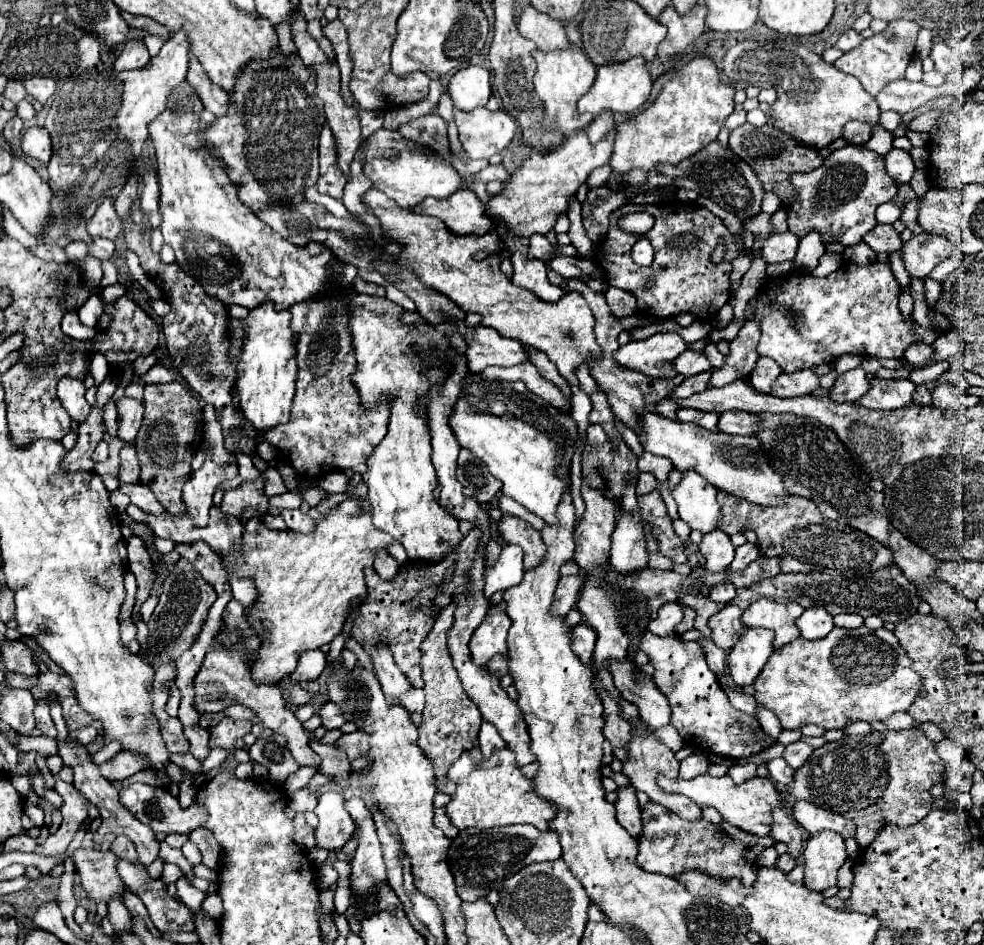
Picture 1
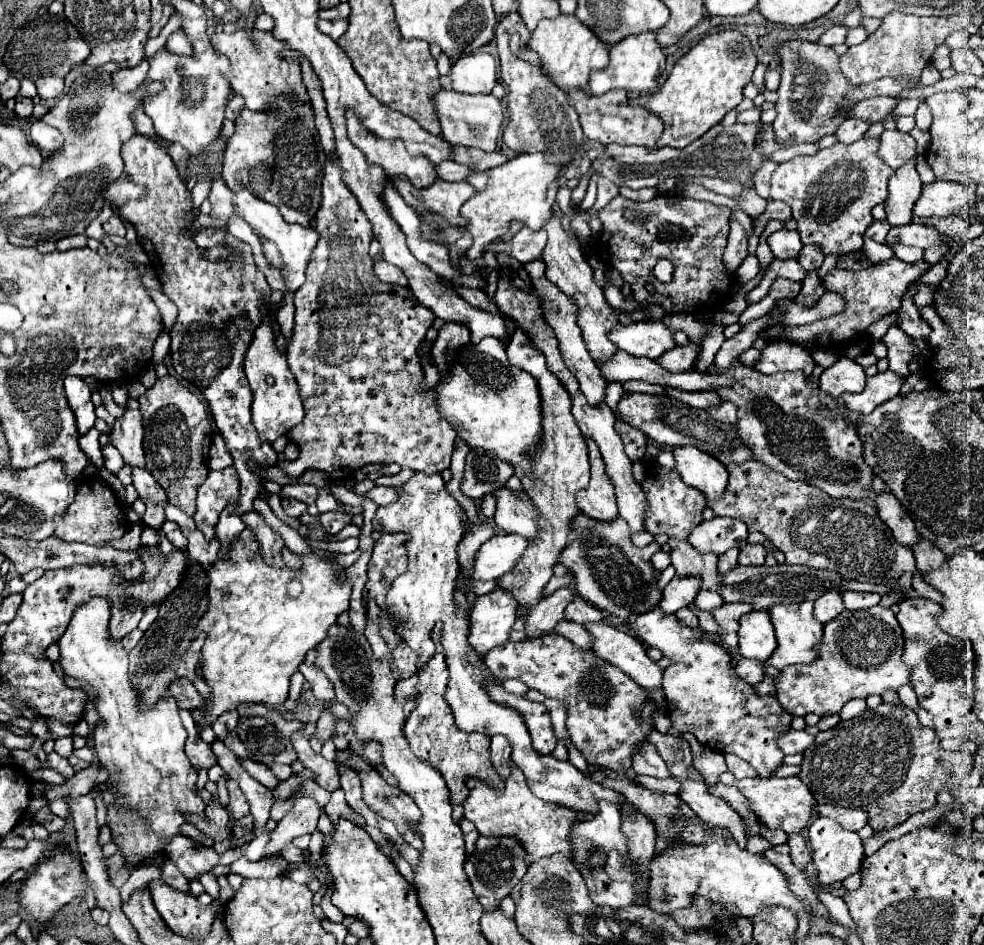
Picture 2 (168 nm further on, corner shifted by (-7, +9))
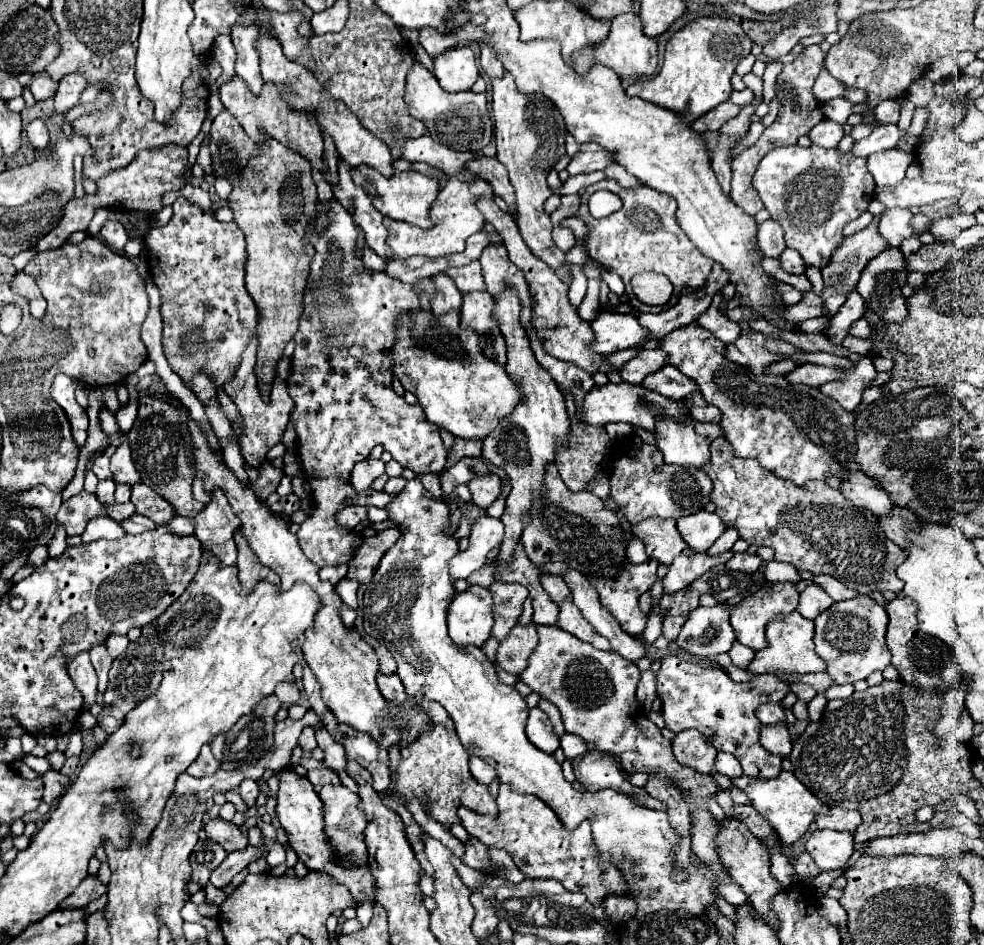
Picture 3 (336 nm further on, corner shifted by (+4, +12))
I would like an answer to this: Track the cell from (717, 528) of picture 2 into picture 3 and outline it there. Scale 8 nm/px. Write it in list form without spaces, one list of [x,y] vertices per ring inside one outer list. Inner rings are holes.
[[[697,512],[677,520],[677,528],[685,540],[685,544],[695,552],[705,552],[709,546],[725,532],[725,522],[717,514],[711,512]]]

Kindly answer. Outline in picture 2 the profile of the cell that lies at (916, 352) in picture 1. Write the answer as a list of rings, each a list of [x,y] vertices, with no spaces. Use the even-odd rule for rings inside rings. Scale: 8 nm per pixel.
[[[914,283],[910,289],[908,289],[908,293],[904,295],[904,299],[902,299],[902,307],[898,309],[898,317],[902,319],[900,321],[900,329],[906,333],[906,335],[910,335],[912,339],[926,339],[928,335],[930,335],[930,325],[920,317],[920,313],[918,313],[918,309],[916,309],[916,305],[914,305],[914,293],[916,293],[916,289],[918,289],[918,283]]]

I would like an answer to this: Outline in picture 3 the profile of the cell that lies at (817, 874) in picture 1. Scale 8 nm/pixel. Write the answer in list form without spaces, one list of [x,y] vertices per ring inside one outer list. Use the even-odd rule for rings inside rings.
[[[815,830],[805,846],[823,872],[841,868],[855,850],[851,834],[833,830]]]

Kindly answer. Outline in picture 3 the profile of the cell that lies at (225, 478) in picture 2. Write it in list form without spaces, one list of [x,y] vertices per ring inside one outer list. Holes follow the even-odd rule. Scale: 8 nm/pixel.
[[[215,490],[211,502],[195,516],[195,536],[203,550],[215,554],[221,566],[233,566],[237,562],[237,546],[233,534],[239,530],[239,518],[231,510],[225,494]]]

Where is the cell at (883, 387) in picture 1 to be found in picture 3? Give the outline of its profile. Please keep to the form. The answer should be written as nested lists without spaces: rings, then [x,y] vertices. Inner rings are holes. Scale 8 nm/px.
[[[861,356],[853,368],[843,370],[845,378],[837,382],[827,382],[819,386],[819,392],[833,398],[843,410],[853,412],[859,402],[861,394],[865,390],[865,384],[877,376],[877,370],[873,366],[873,360],[869,356]]]

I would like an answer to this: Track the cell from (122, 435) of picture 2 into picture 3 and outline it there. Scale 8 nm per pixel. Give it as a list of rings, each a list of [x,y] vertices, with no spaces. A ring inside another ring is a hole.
[[[127,436],[121,438],[121,446],[111,456],[111,474],[113,474],[115,484],[135,486],[137,482],[141,482],[141,476],[139,476],[139,472],[135,470],[133,462],[131,462],[131,450],[129,450]]]

